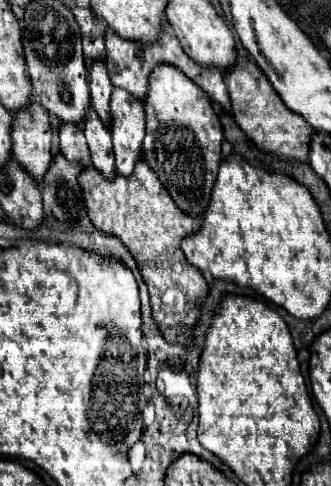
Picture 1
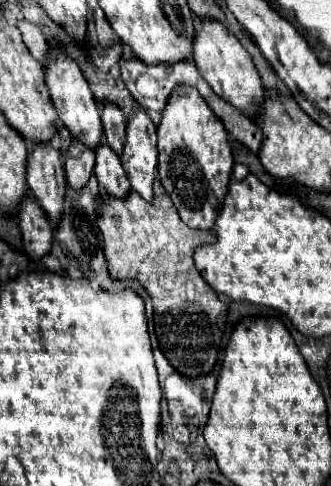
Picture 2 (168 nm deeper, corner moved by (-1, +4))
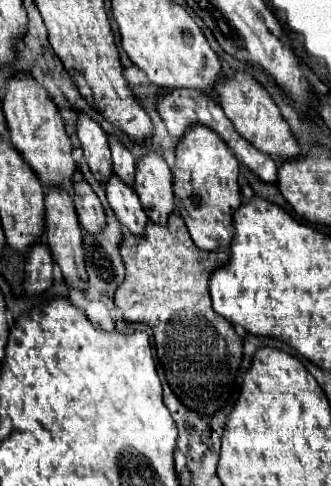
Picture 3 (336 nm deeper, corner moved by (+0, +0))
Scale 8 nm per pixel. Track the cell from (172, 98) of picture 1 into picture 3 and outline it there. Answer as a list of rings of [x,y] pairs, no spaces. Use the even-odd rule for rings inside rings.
[[[192,128],[184,140],[176,142],[176,164],[172,168],[176,210],[184,218],[194,244],[202,250],[226,250],[232,232],[232,212],[242,204],[238,186],[238,160],[228,152],[228,144],[208,132],[208,128]]]

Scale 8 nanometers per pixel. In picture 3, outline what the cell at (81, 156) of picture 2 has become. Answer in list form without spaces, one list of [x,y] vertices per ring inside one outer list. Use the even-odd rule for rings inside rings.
[[[78,178],[72,184],[72,190],[74,190],[74,206],[82,226],[88,232],[98,232],[104,226],[104,208],[98,196],[94,194],[94,190],[84,178]]]

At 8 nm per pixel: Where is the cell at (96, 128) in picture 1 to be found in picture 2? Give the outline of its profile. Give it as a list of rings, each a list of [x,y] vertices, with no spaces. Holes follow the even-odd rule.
[[[101,144],[97,150],[97,164],[95,164],[95,176],[99,180],[99,186],[109,194],[119,200],[127,198],[131,192],[131,184],[127,180],[127,174],[121,166],[119,156],[107,146]]]

